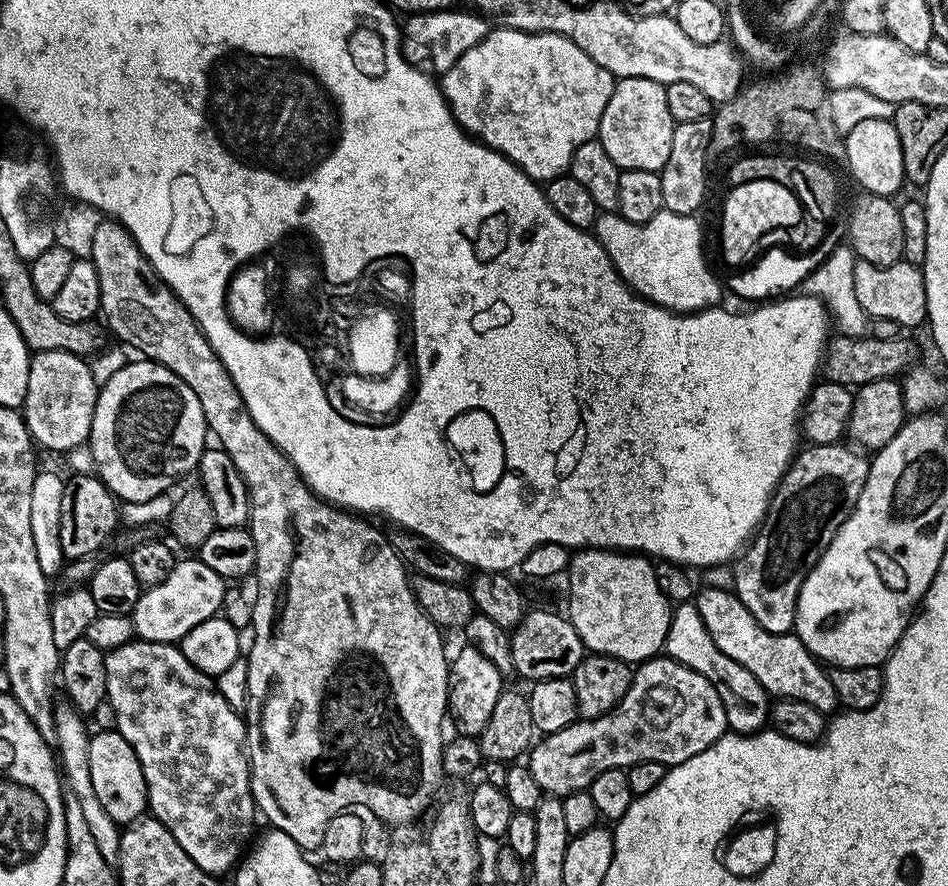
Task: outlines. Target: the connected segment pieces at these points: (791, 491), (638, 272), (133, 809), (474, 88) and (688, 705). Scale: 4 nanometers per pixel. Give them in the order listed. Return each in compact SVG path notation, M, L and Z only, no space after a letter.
M808 444L797 451L792 465L780 480L772 501L768 504L768 513L764 515L764 523L760 525L750 546L741 551L735 561L736 569L732 572L732 584L738 599L750 614L754 614L754 622L762 626L762 630L770 630L770 634L789 634L796 626L796 607L798 594L802 590L802 582L806 582L814 566L826 554L826 546L834 542L834 534L842 530L842 522L850 518L868 477L869 457L863 451L839 444Z
M662 211L645 224L626 222L619 214L596 217L594 235L625 284L652 304L687 314L721 303L720 284L704 257L704 236L695 215L679 216Z
M115 730L95 733L89 742L89 760L94 791L106 814L119 826L127 826L141 819L148 808L148 791L138 754L134 754L130 742L126 742L126 738Z
M493 27L478 46L466 50L450 70L438 80L440 92L458 126L469 136L500 152L537 182L547 182L565 175L574 150L597 139L602 112L610 101L614 78L598 66L586 50L578 50L570 38L549 32L523 32L513 28Z
M655 656L643 661L635 669L630 690L616 708L596 719L579 719L539 739L529 751L528 767L543 793L563 798L574 792L587 791L594 778L604 770L626 770L644 761L662 762L666 768L681 764L708 749L728 729L726 710L713 684L704 675L698 674L693 668L682 666L669 656Z

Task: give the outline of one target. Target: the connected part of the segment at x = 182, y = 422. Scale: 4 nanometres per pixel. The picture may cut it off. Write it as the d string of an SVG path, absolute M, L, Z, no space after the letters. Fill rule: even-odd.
M136 358L136 361L125 363L104 384L99 385L96 394L96 409L92 419L90 447L95 475L108 487L117 501L146 502L155 496L165 495L168 487L179 476L195 469L200 462L200 455L206 447L206 425L202 414L202 402L166 366L154 363L153 360Z

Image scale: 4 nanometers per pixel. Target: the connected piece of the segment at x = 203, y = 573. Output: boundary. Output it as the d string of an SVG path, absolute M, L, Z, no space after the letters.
M198 558L181 559L170 570L170 578L153 588L141 591L140 601L132 611L135 635L141 640L158 642L159 644L176 644L183 636L200 622L215 617L224 607L226 582L210 566L206 566Z

